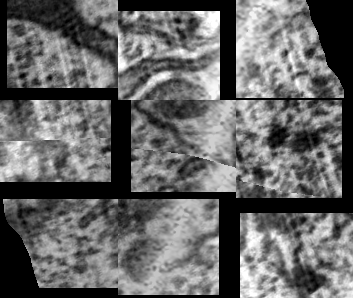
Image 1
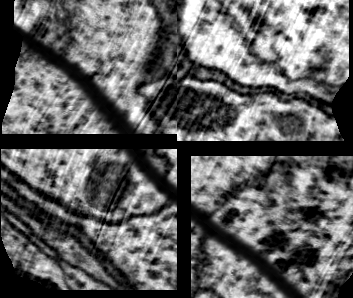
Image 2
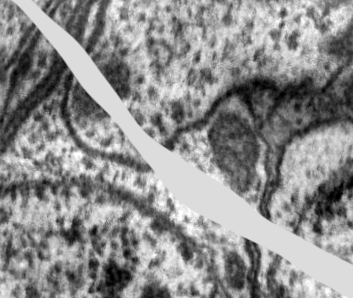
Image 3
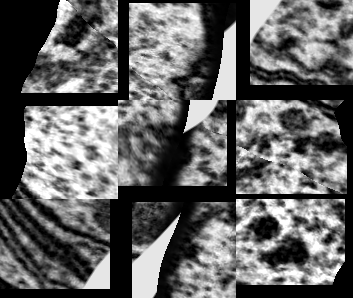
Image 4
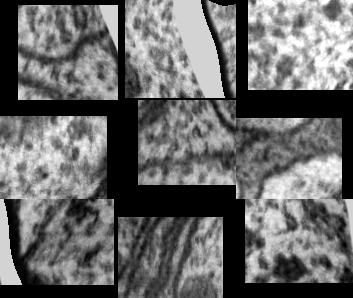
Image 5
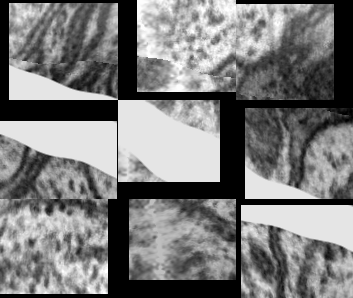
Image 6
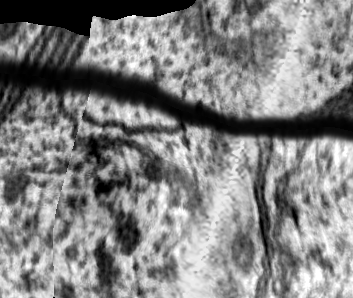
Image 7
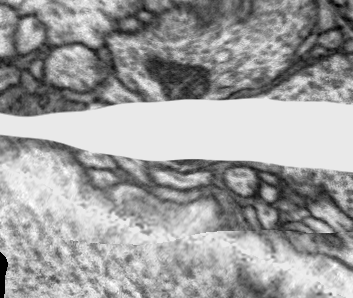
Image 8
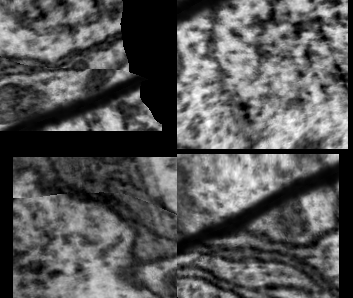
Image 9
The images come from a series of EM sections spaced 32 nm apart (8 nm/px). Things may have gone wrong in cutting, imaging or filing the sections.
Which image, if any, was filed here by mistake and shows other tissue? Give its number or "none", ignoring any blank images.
8

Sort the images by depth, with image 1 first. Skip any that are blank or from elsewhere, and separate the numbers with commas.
1, 7, 4, 2, 5, 3, 6, 9

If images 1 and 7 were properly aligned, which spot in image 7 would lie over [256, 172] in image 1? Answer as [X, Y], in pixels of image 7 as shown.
[108, 185]

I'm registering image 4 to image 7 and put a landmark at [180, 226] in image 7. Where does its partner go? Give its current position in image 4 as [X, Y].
[270, 186]

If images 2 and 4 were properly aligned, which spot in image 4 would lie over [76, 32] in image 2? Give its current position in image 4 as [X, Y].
[96, 5]

